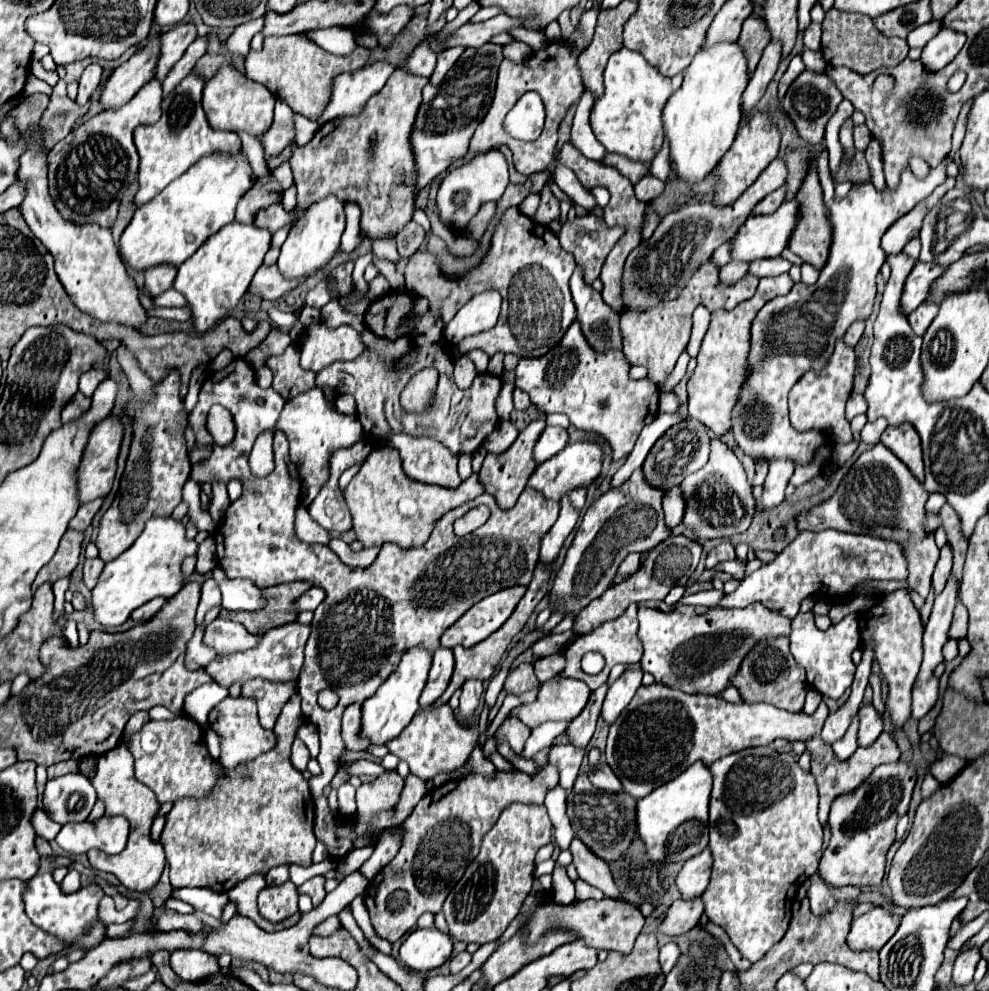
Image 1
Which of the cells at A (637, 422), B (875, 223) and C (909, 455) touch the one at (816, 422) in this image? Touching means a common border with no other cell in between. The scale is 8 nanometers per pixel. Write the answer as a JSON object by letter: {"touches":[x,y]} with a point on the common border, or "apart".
{"A":"apart","B":{"touches":[796,382]},"C":"apart"}

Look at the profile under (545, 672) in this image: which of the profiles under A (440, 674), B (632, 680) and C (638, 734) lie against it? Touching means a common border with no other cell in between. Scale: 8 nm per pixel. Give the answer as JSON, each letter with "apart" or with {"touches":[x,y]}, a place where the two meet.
{"A":"apart","B":"apart","C":"apart"}

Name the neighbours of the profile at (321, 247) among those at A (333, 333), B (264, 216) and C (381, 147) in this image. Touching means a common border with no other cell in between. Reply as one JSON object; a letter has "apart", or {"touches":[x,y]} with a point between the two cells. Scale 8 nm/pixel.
{"A":"apart","B":{"touches":[299,219]},"C":{"touches":[324,198]}}

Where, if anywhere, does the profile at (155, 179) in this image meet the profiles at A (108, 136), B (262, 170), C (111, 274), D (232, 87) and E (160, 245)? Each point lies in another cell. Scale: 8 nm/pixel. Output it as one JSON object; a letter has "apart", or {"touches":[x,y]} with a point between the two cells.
{"A":{"touches":[133,137]},"B":{"touches":[240,141]},"C":"apart","D":{"touches":[207,119]},"E":{"touches":[186,170]}}

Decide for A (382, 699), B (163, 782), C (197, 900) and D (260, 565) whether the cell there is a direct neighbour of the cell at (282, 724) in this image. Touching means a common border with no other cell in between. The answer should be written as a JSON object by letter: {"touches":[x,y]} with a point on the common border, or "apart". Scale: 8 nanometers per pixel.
{"A":"apart","B":{"touches":[206,796]},"C":{"touches":[201,887]},"D":{"touches":[300,705]}}

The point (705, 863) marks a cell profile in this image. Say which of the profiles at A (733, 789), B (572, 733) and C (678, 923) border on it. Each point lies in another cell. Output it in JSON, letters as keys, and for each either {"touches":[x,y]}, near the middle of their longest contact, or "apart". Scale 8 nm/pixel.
{"A":{"touches":[710,872]},"B":"apart","C":{"touches":[689,900]}}

